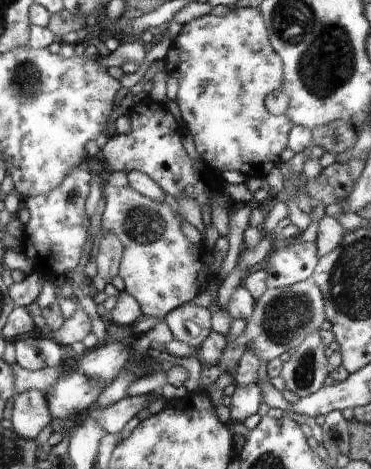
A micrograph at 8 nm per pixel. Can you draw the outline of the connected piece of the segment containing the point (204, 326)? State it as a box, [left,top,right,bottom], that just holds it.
[165,303,211,348]

